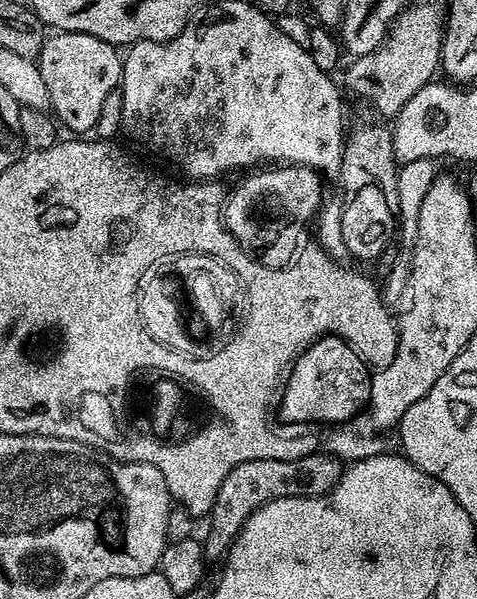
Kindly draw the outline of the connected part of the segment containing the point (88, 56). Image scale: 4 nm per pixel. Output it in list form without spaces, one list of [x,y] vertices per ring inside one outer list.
[[[54,32],[42,43],[36,61],[48,88],[50,110],[63,127],[74,133],[71,135],[86,136],[93,131],[108,92],[119,89],[122,59],[119,47],[84,32]]]

